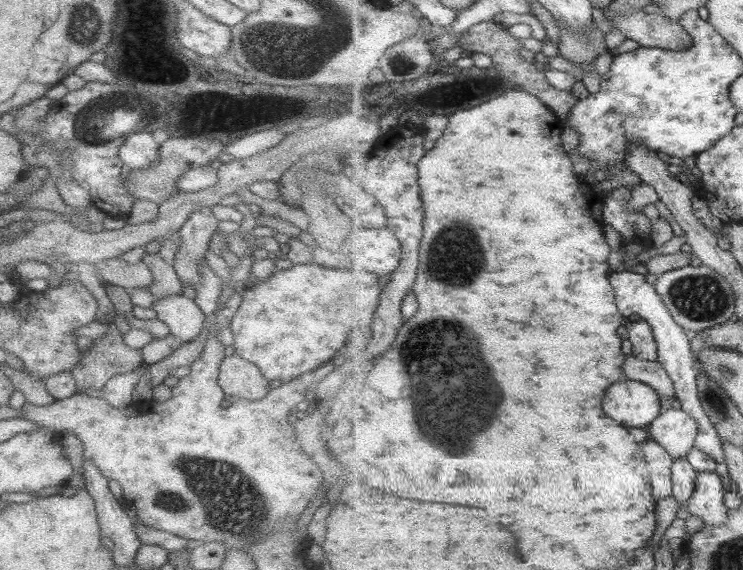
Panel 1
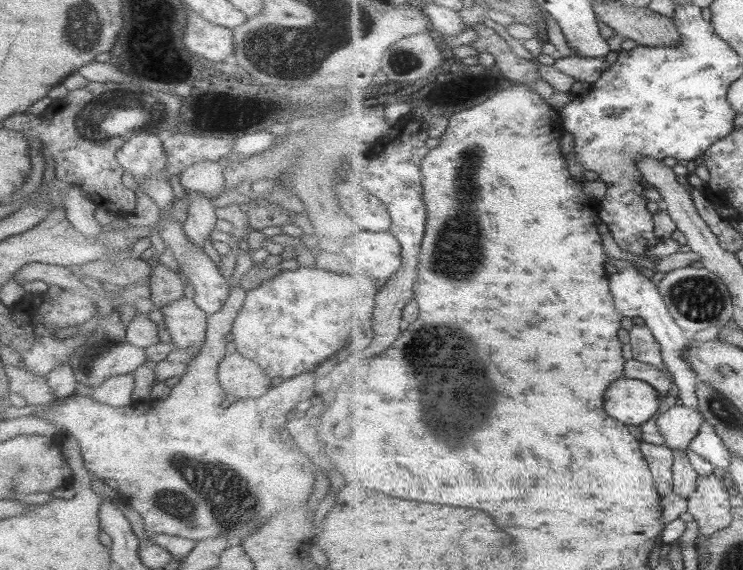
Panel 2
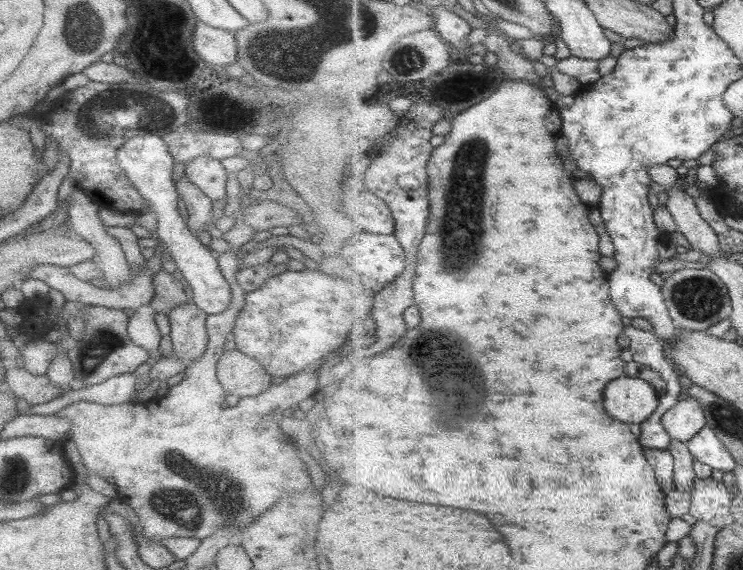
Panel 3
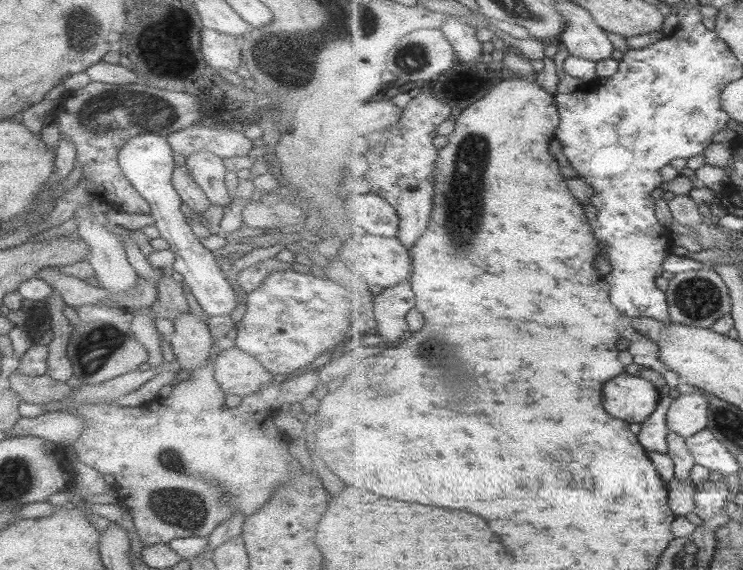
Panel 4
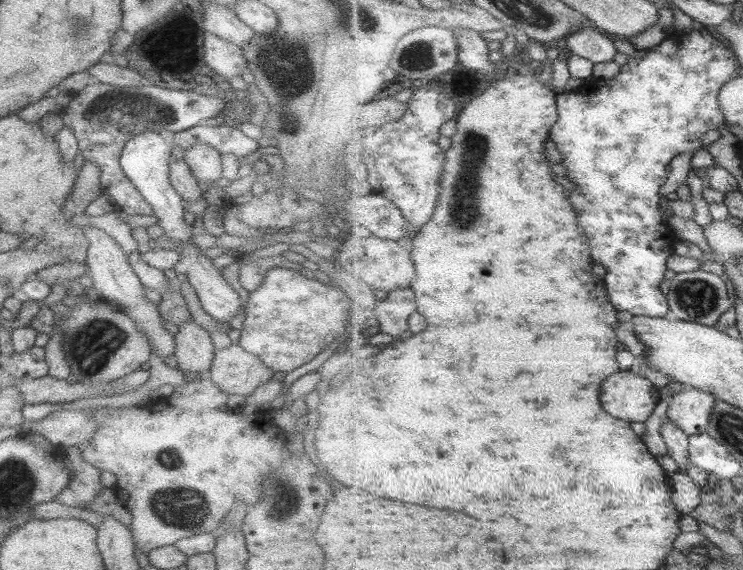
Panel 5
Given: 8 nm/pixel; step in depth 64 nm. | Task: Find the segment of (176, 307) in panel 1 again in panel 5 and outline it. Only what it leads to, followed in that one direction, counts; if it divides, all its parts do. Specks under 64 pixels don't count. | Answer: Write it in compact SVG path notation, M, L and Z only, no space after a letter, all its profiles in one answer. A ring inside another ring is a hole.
M194 321L177 325L172 354L176 358L177 369L183 374L187 372L201 374L209 370L214 352L215 349L207 330Z

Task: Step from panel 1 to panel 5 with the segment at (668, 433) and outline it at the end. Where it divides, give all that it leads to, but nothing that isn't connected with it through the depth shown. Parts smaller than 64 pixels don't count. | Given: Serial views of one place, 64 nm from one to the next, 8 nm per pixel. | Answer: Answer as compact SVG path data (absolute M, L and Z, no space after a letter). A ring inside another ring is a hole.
M688 387L673 395L668 418L685 434L698 435L709 430L711 413L714 412L714 394Z

